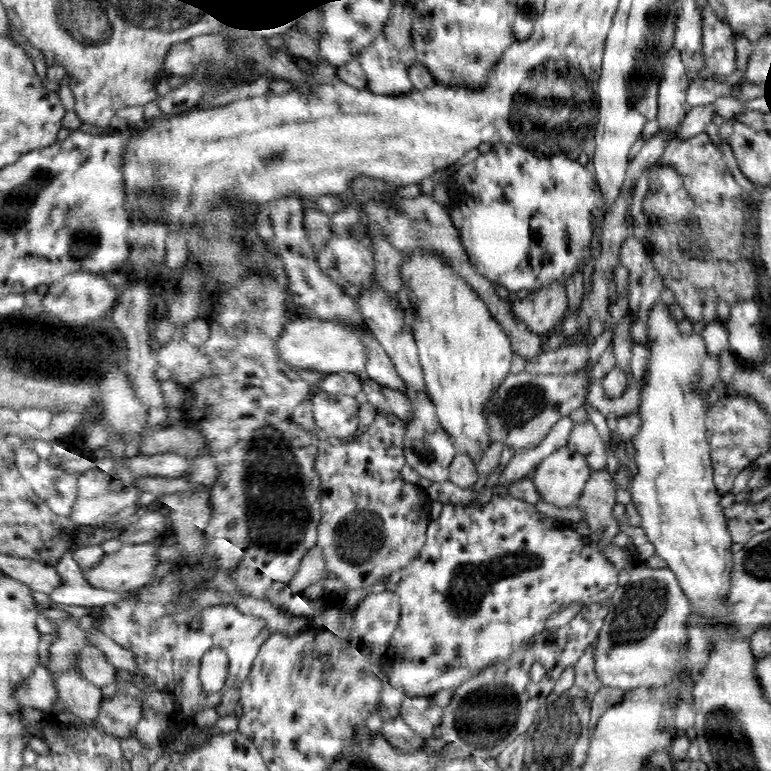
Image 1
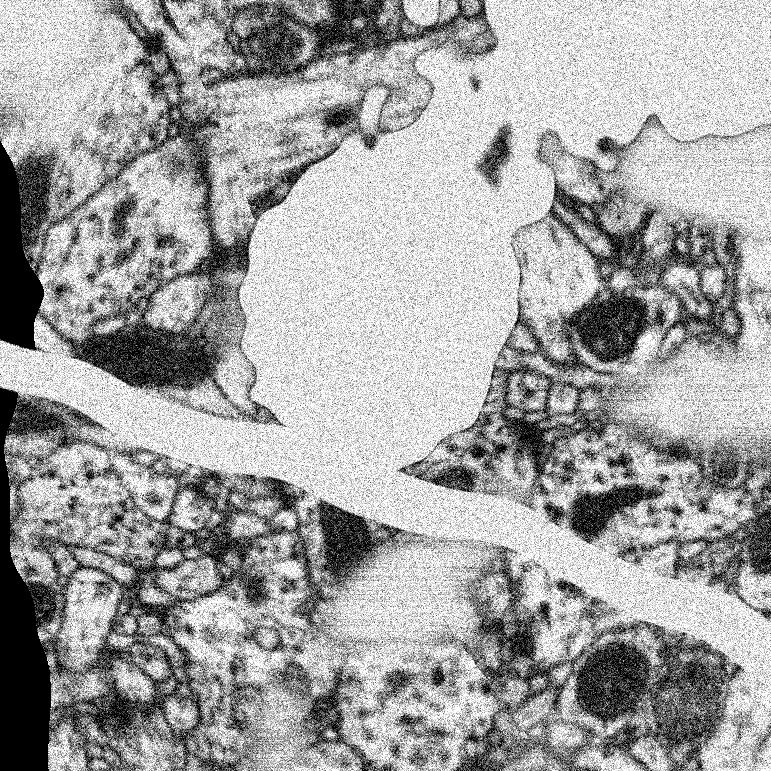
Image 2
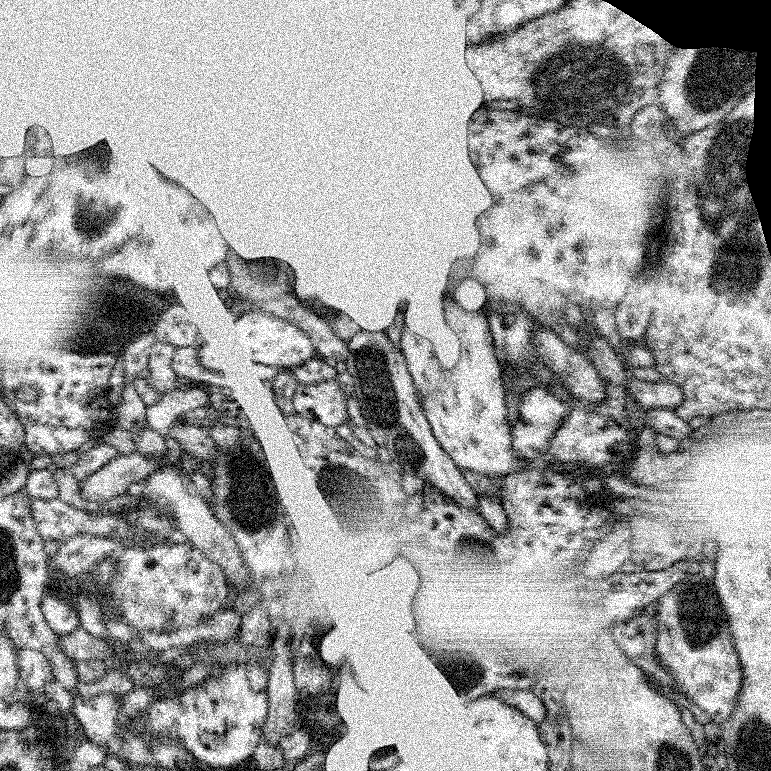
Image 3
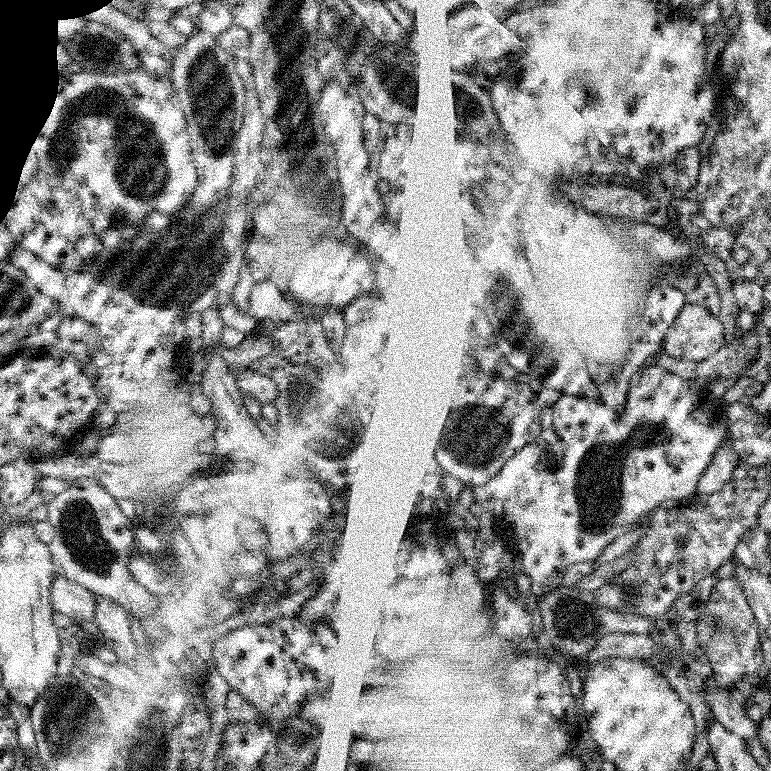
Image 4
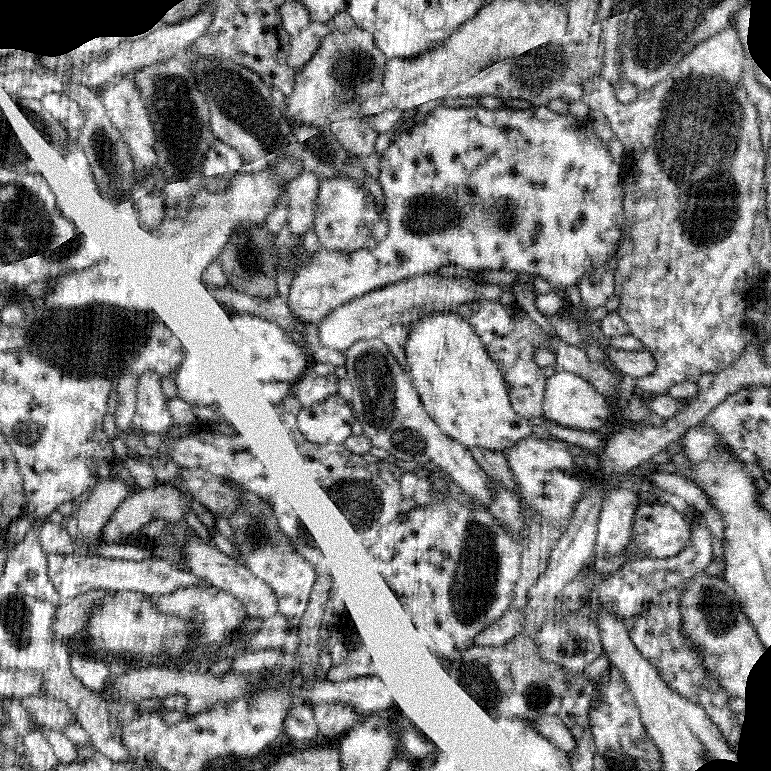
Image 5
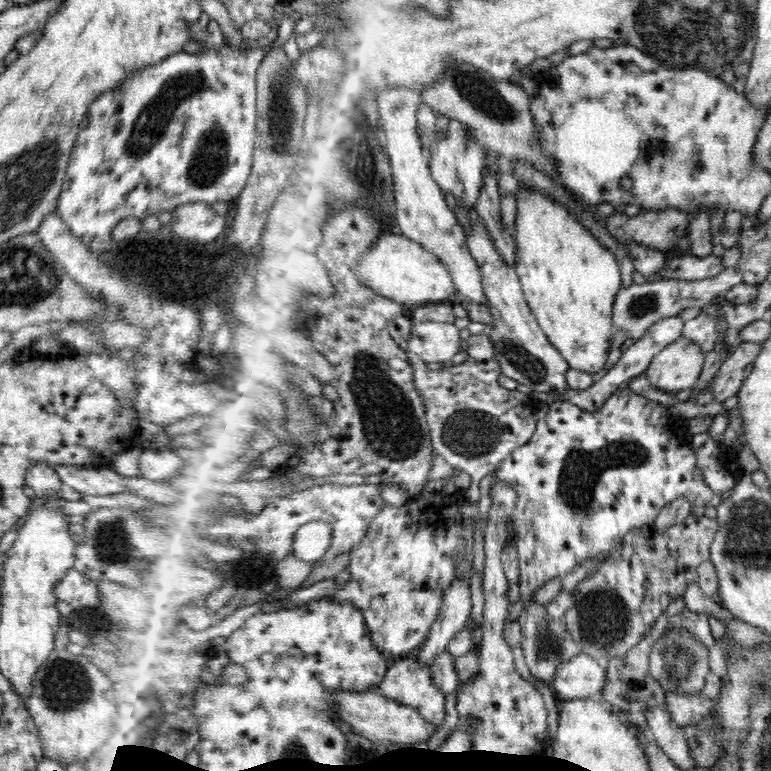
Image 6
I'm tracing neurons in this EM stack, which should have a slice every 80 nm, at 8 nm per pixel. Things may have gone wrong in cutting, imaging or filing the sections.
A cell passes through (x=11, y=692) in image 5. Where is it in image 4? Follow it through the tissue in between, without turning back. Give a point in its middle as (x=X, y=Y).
(x=73, y=600)

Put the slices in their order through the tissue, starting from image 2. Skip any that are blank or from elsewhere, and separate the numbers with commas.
2, 1, 6, 4, 3, 5

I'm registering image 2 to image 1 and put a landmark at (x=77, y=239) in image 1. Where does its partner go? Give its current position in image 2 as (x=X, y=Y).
(x=174, y=249)

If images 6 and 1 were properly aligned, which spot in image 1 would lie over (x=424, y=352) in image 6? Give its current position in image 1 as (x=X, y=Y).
(x=331, y=430)

